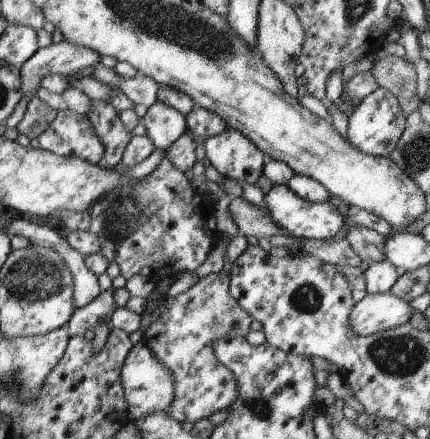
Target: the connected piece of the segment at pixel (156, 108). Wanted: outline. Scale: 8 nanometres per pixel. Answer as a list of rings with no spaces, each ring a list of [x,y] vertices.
[[[155,103],[147,108],[140,122],[145,127],[145,136],[151,140],[154,149],[164,152],[186,131],[185,117],[165,104]]]

